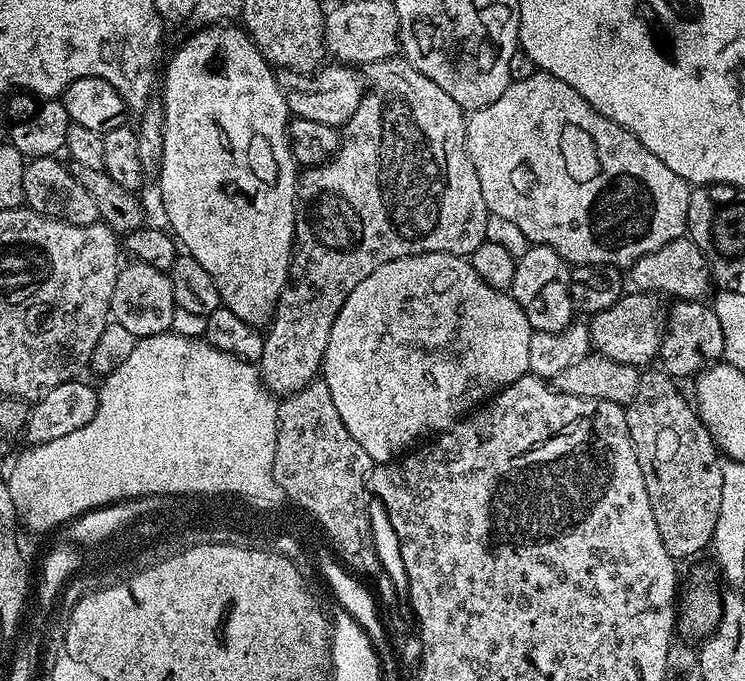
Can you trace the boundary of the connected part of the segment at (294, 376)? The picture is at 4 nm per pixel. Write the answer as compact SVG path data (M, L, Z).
M399 55L363 65L362 83L366 89L364 97L358 102L358 110L354 110L354 114L342 126L339 150L325 164L316 168L305 168L298 176L296 239L292 246L292 263L288 265L288 283L280 291L272 323L267 325L262 358L258 365L264 387L277 398L294 395L321 375L326 346L330 342L330 326L334 326L334 318L338 318L342 302L346 302L350 290L354 290L354 286L358 286L362 278L370 278L370 274L374 274L374 270L378 270L378 266L386 262L407 256L421 256L427 252L445 252L468 258L474 250L478 250L480 243L486 240L486 222L490 213L486 206L486 198L482 198L482 186L478 186L478 174L468 154L468 121L465 109L461 108L458 102L454 102L454 98L450 98L450 94L446 94L442 86L430 82L426 74L419 72L414 65Z

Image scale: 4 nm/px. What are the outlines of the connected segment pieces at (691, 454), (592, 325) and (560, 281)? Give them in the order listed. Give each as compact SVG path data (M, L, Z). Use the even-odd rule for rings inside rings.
M663 370L645 371L638 382L638 394L626 405L626 422L638 454L638 466L642 466L646 494L650 494L654 522L658 522L658 534L673 560L683 562L698 555L703 548L705 551L712 543L718 510L722 510L722 456L700 420L699 412L676 384L679 383Z
M629 291L620 297L610 310L602 310L591 317L588 330L592 335L592 347L599 355L610 358L614 362L648 366L651 360L657 359L662 335L662 308L656 305L655 295Z
M532 244L518 257L510 295L515 298L518 306L526 314L533 330L557 332L573 323L574 309L568 289L569 271L568 261L545 244Z

